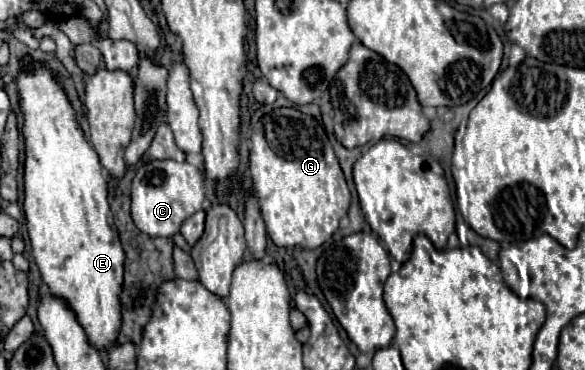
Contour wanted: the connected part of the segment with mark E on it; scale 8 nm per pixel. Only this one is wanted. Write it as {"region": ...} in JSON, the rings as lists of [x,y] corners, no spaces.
{"region":[[[34,63],[34,69],[22,67],[22,71],[18,75],[18,91],[20,91],[20,107],[22,107],[22,113],[24,113],[24,131],[22,133],[24,133],[24,139],[26,139],[26,163],[24,163],[24,193],[26,193],[26,199],[24,199],[24,213],[26,213],[26,229],[28,229],[28,235],[30,235],[34,261],[36,261],[36,265],[40,269],[40,275],[42,275],[42,281],[48,285],[50,293],[54,297],[64,299],[70,305],[70,309],[74,311],[76,321],[82,325],[90,345],[94,349],[98,349],[98,351],[102,351],[102,349],[108,351],[114,345],[114,337],[118,335],[118,325],[122,325],[122,311],[118,309],[118,293],[122,291],[122,277],[124,277],[124,249],[120,245],[118,231],[114,229],[114,219],[112,219],[110,205],[108,205],[108,183],[106,183],[106,177],[102,173],[98,153],[86,141],[84,133],[76,127],[76,111],[68,103],[66,93],[58,85],[58,81],[54,79],[50,69],[42,67],[40,63]]]}

